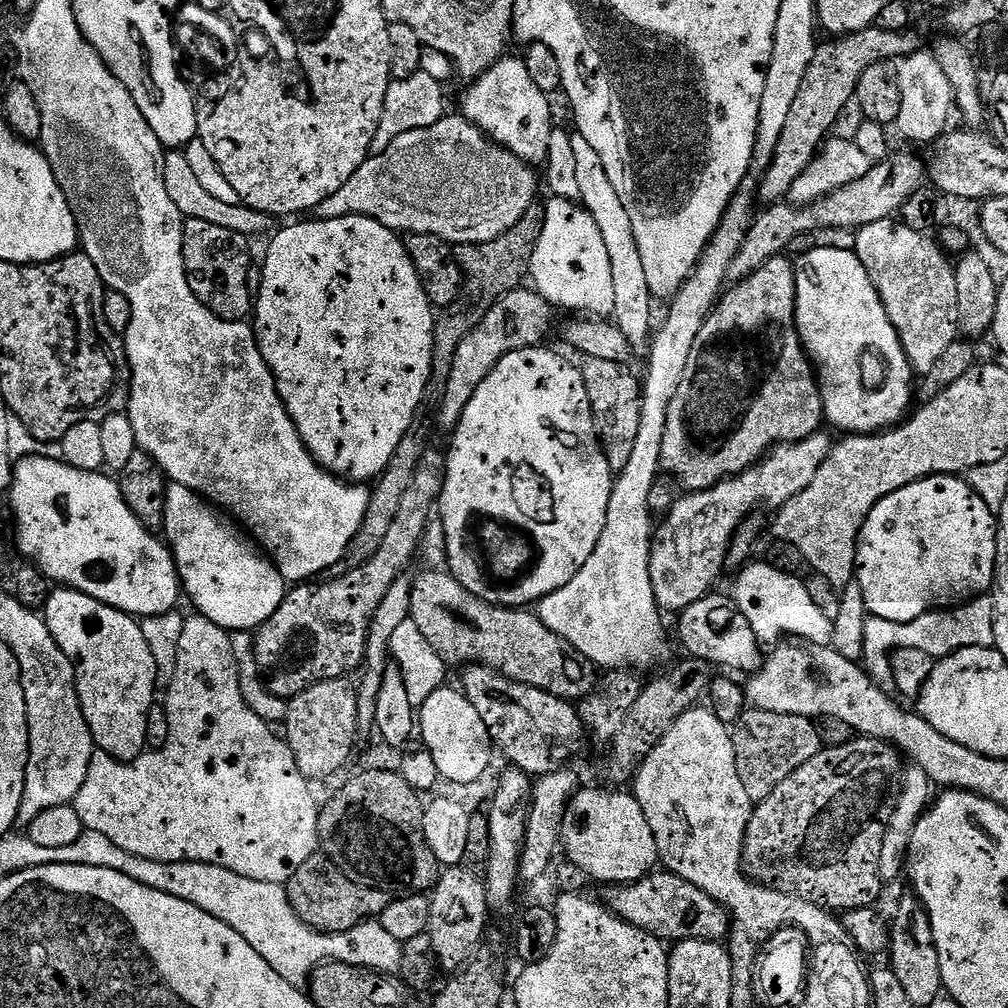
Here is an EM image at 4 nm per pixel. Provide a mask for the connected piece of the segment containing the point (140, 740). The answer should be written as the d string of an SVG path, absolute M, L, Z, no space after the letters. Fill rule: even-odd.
M63 586L53 587L50 598L46 602L46 606L42 609L42 615L46 626L50 626L50 634L54 634L54 642L58 642L58 646L62 646L62 650L66 654L66 658L70 658L76 666L76 689L78 690L78 698L82 706L82 714L86 718L86 722L90 726L90 734L94 738L97 749L106 754L110 754L116 760L125 762L136 760L139 756L144 755L147 742L147 716L154 701L157 699L158 689L156 687L156 667L154 666L154 657L150 655L150 646L146 643L146 638L142 635L140 629L140 620L134 616L128 616L119 608L111 608L106 606L102 600L90 598L86 592L75 592L72 588Z

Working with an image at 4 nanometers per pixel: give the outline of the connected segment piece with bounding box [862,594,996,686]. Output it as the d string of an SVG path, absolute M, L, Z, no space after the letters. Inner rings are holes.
M991 595L977 596L967 603L922 614L914 622L886 622L886 618L868 616L865 622L865 642L862 667L878 685L892 684L892 654L897 648L930 650L933 657L949 656L957 648L995 648L994 602Z

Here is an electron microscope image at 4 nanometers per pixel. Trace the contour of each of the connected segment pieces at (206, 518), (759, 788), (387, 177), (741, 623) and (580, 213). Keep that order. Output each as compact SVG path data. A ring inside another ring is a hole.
M169 483L166 490L166 518L162 536L168 545L170 559L176 563L176 574L182 585L183 595L185 592L192 599L192 604L196 607L193 609L199 615L227 628L229 633L252 632L259 628L284 601L286 581L260 545L241 525L233 522L221 509L213 506L194 490L181 484Z
M749 707L737 718L731 733L738 778L742 778L742 786L754 802L770 798L798 766L806 766L822 747L815 719L798 714L776 714L761 708Z
M445 114L426 129L410 130L395 138L384 154L369 155L368 159L346 178L342 190L330 194L314 210L317 220L365 216L382 222L397 234L434 234L450 246L485 244L510 230L536 203L536 191L542 188L537 169L518 158L501 144L495 144L481 128L475 128L463 115Z
M705 594L701 600L694 602L694 606L679 613L680 640L688 651L685 653L713 666L721 664L724 667L721 669L731 670L733 673L751 674L758 671L762 663L762 645L754 634L754 626L746 622L746 614L742 614L736 607L731 595L716 595Z
M552 198L549 201L543 205L544 225L538 246L534 246L530 280L535 291L554 306L568 304L572 314L611 317L615 310L613 277L598 223L575 200Z

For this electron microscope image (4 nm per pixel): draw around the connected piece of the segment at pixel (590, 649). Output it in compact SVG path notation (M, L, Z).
M748 182L742 183L740 185L739 191L736 193L735 196L733 196L732 201L728 203L728 208L726 211L724 211L724 216L720 219L720 224L716 227L716 232L714 235L712 235L712 239L709 240L707 246L704 247L704 252L700 255L700 260L696 264L696 268L693 272L691 272L690 275L688 275L688 281L680 287L680 291L677 292L675 296L671 297L670 304L672 304L672 309L669 310L668 317L666 317L664 320L664 325L662 325L660 329L659 327L657 327L655 329L654 335L651 337L650 347L647 349L646 352L646 354L648 354L648 373L646 373L645 376L642 376L642 395L640 398L640 425L638 426L638 439L636 439L634 442L634 451L630 453L630 462L626 462L626 470L622 470L615 477L614 483L612 485L612 493L610 494L610 506L608 507L608 513L606 514L606 526L602 530L602 538L598 538L598 546L594 546L594 554L590 554L590 558L586 558L586 566L582 566L582 570L578 570L578 574L574 574L574 578L570 578L570 582L566 582L566 586L562 586L562 590L554 590L554 594L550 594L546 598L542 598L538 605L538 615L540 620L542 622L546 622L546 626L550 626L550 630L554 630L554 634L558 634L562 638L566 638L566 642L570 642L570 646L574 646L576 650L582 653L582 655L585 656L587 660L591 660L593 665L595 665L595 667L600 670L624 670L627 668L632 670L641 670L640 668L648 668L651 666L651 664L658 663L659 660L662 659L663 656L666 655L668 652L668 636L666 633L664 633L663 622L660 621L660 616L662 617L662 609L660 605L656 603L656 599L654 598L654 586L650 582L650 554L652 553L652 541L654 539L654 523L652 524L652 520L654 520L654 514L648 508L648 503L650 502L650 490L658 482L658 476L656 476L656 472L659 473L661 471L660 455L662 454L662 438L666 434L666 414L668 413L668 407L670 406L670 398L674 398L674 393L678 390L678 382L682 380L682 373L686 370L686 362L690 362L690 350L694 346L694 338L698 338L698 330L702 330L702 326L706 322L706 318L708 317L709 312L711 312L712 309L715 307L716 301L720 298L722 291L725 289L726 283L724 284L724 280L727 281L729 279L728 267L731 266L734 262L734 254L738 254L739 248L742 246L743 240L747 236L748 228L751 226L753 221L754 209L752 210L752 196L754 200L754 188L753 185L751 188L749 184L750 183Z

